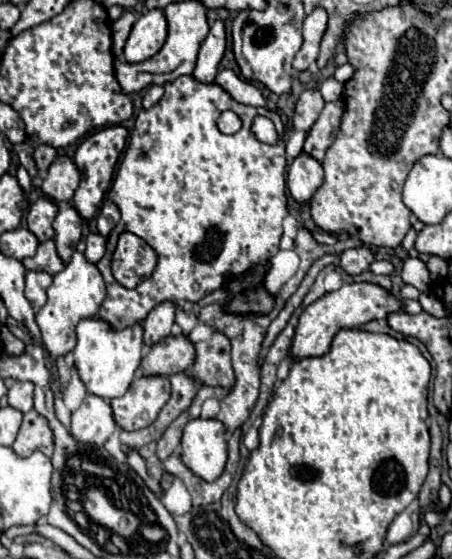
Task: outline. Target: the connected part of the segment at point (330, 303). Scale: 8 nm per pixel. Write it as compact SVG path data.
M352 282L352 284L342 284L338 290L324 294L318 298L314 304L310 304L298 320L292 344L290 344L290 358L300 360L300 358L310 358L310 356L324 356L330 350L332 338L336 336L338 330L342 328L358 328L370 320L380 320L386 318L390 312L402 310L402 300L394 298L390 292L376 284L368 282Z

